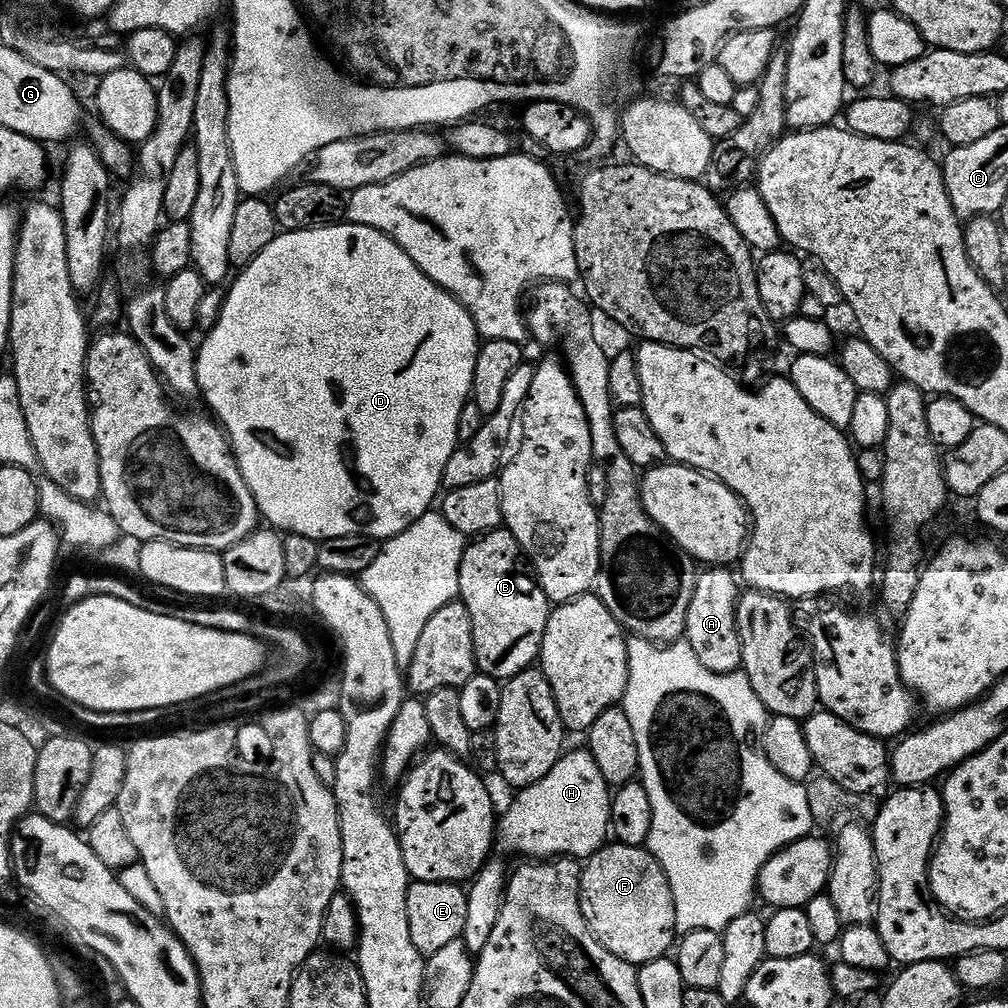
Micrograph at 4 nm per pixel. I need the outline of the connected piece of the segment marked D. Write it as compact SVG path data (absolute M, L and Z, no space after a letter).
M337 222L335 224L327 224L321 228L315 228L314 230L281 231L269 242L266 250L262 250L262 254L258 254L258 258L254 258L249 264L243 265L237 272L240 273L237 274L236 281L232 285L230 285L231 283L227 285L220 316L214 322L213 328L203 333L202 338L204 338L204 341L198 344L196 348L196 386L199 395L201 397L204 395L205 402L212 407L210 409L211 415L218 421L224 435L228 438L229 444L232 445L232 453L238 462L238 470L254 498L257 513L263 519L265 516L269 520L265 521L273 529L306 534L310 538L317 540L317 542L326 538L338 538L338 534L362 534L383 542L389 536L406 530L406 526L410 526L410 522L414 522L424 512L429 511L433 507L434 501L442 488L442 477L446 462L458 446L456 439L458 414L462 414L462 406L469 403L476 356L480 352L482 343L482 337L474 326L474 318L470 318L470 314L466 310L466 306L462 306L462 302L458 302L445 288L438 286L426 274L422 274L422 270L418 270L418 266L391 238L370 226L362 226L361 224Z

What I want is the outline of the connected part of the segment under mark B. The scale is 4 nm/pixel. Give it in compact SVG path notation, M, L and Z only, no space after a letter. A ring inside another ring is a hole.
M492 529L465 545L459 564L458 596L470 614L477 671L505 680L529 667L539 657L550 601L535 580L535 575L528 569L517 540L507 529Z

